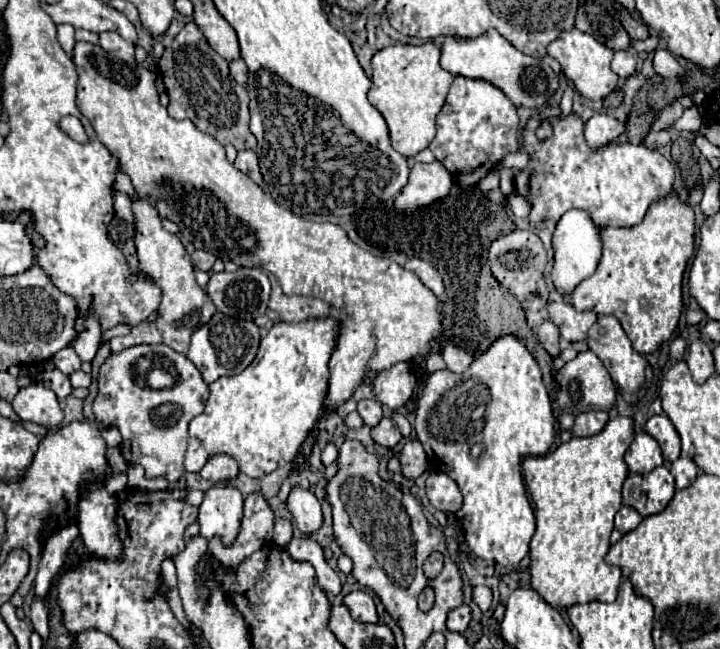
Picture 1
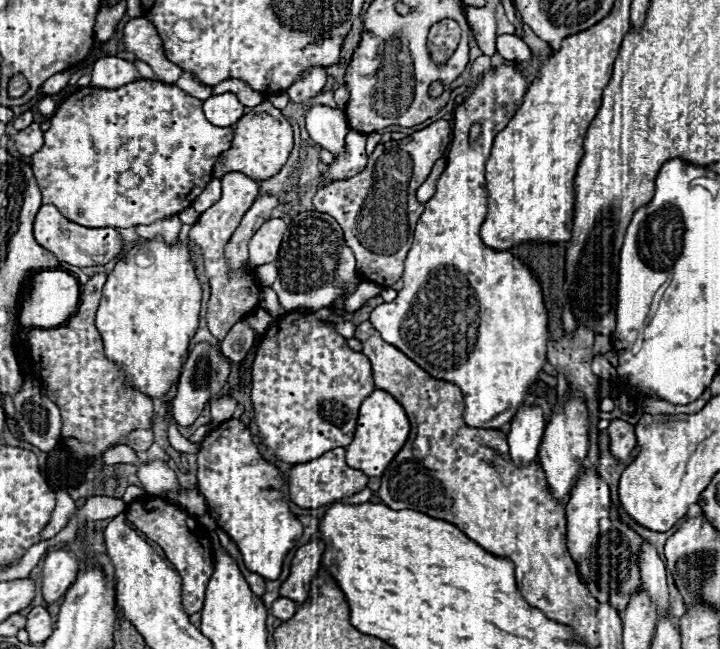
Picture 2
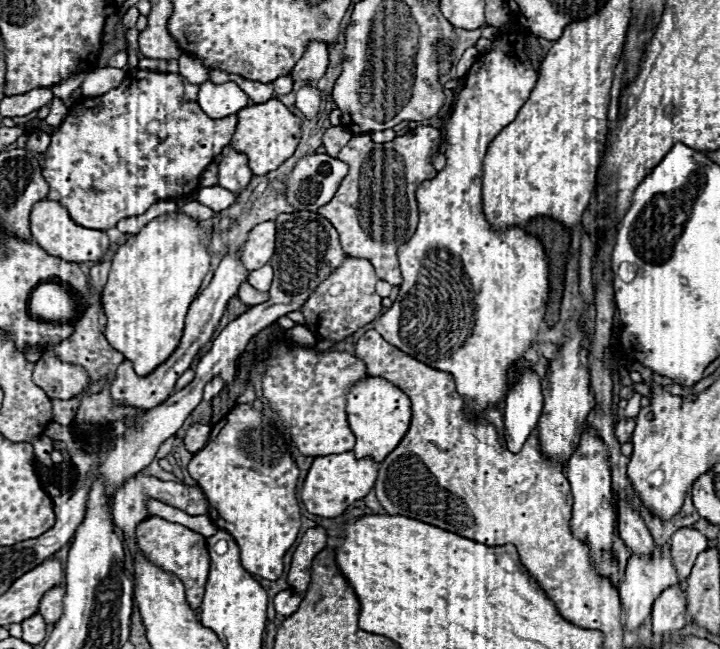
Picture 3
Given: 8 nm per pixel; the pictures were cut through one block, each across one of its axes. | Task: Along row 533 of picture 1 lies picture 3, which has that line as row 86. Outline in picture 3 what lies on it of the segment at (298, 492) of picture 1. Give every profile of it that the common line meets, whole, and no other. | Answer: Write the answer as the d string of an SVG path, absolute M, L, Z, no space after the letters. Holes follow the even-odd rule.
M304 84L298 92L296 92L296 108L300 112L306 114L306 118L314 118L320 110L320 90Z

